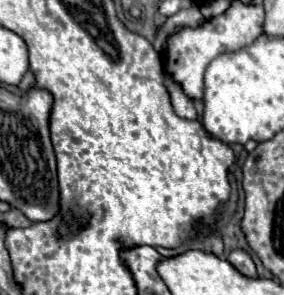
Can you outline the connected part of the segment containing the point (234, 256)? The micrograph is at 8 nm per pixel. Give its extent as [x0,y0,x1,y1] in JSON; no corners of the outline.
[228,249,256,277]

